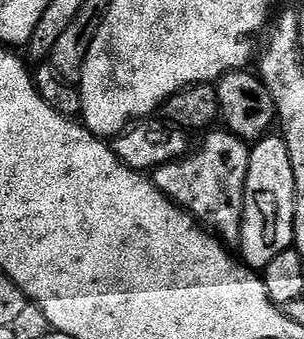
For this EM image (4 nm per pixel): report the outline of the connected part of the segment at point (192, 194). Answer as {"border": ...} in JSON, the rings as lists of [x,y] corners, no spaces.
{"border":[[[230,130],[215,131],[208,131],[202,137],[204,140],[199,148],[192,147],[186,156],[154,169],[153,179],[161,194],[169,197],[177,207],[184,208],[224,245],[235,246],[239,243],[243,225],[245,182],[249,174],[251,148],[248,141],[235,136]]]}

